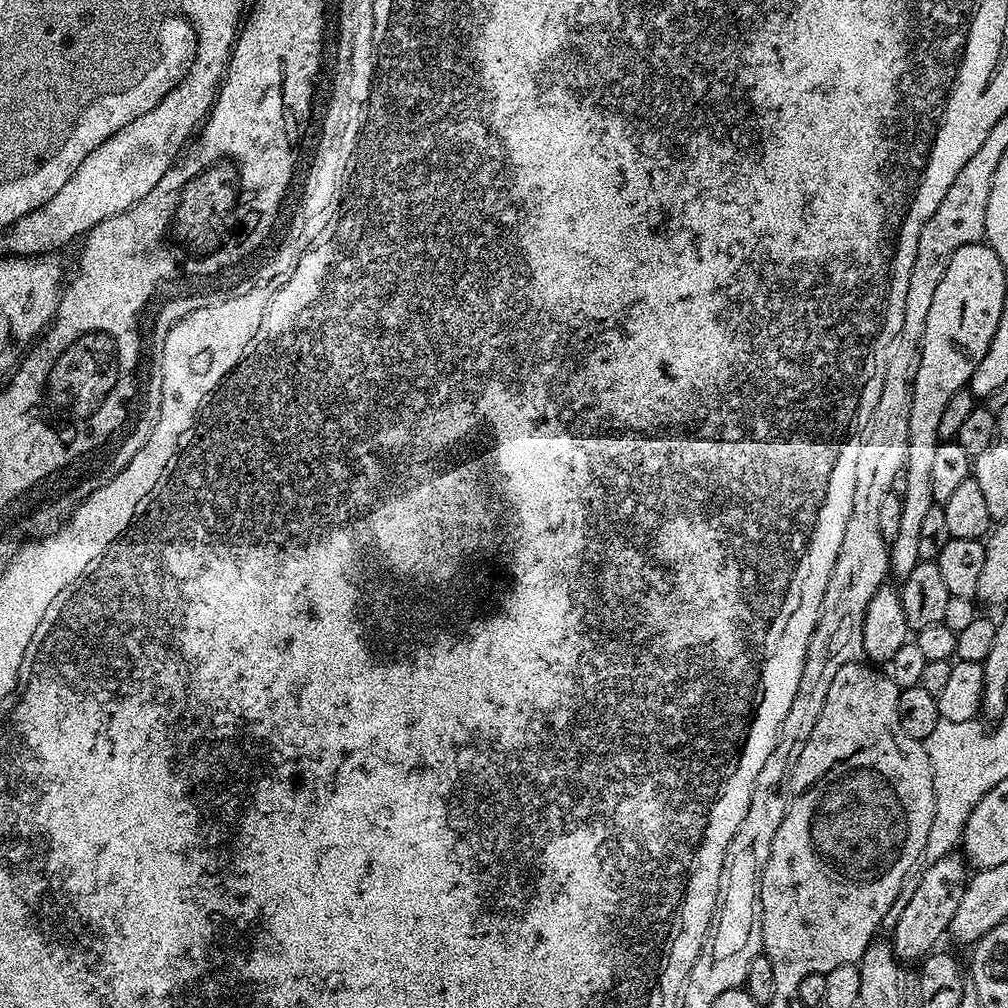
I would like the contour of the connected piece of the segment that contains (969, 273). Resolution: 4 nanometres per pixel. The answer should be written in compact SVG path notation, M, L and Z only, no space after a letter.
M986 242L958 246L948 256L946 274L934 290L930 310L926 314L926 330L920 347L918 374L914 374L914 390L910 402L910 427L906 429L909 453L931 454L941 443L938 422L948 400L960 392L974 374L978 362L986 358L990 338L998 330L1006 274L1002 262Z

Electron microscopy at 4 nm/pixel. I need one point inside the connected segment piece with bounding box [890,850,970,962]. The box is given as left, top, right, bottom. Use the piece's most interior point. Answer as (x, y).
(924, 920)

